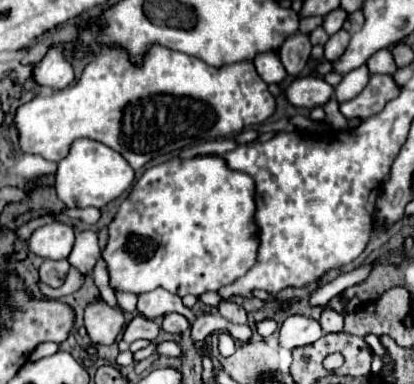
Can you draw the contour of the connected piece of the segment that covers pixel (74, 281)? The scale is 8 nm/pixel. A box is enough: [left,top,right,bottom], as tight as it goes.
[55,269,85,291]

